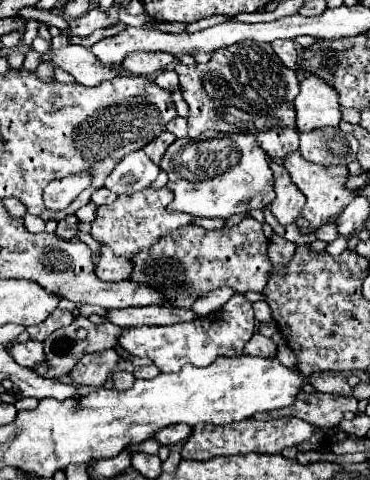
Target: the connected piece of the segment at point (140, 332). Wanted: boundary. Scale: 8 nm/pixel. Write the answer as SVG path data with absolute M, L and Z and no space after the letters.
M237 293L231 297L223 309L197 317L189 323L177 323L171 326L137 326L123 329L119 333L119 345L137 357L149 357L161 373L179 373L179 369L187 363L195 367L205 367L215 361L215 357L239 357L243 353L245 343L255 333L255 319L253 319L253 307L251 303Z

